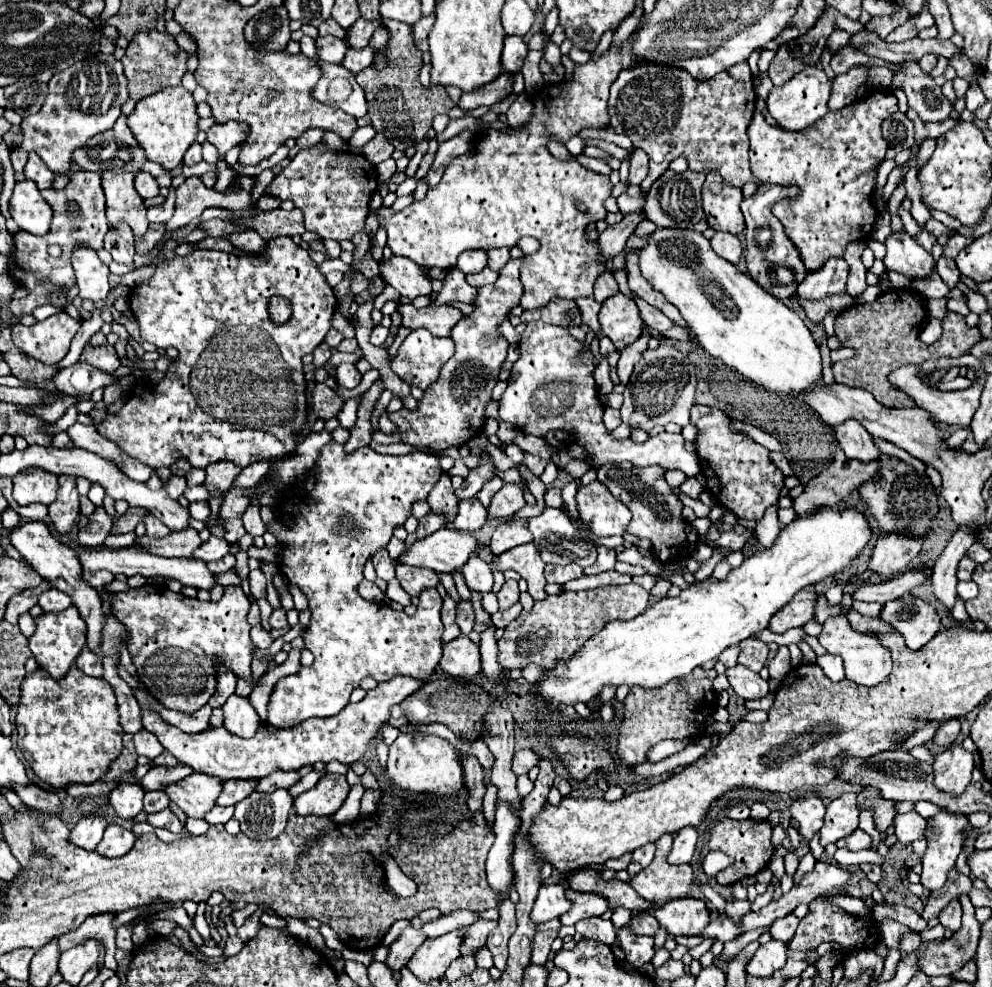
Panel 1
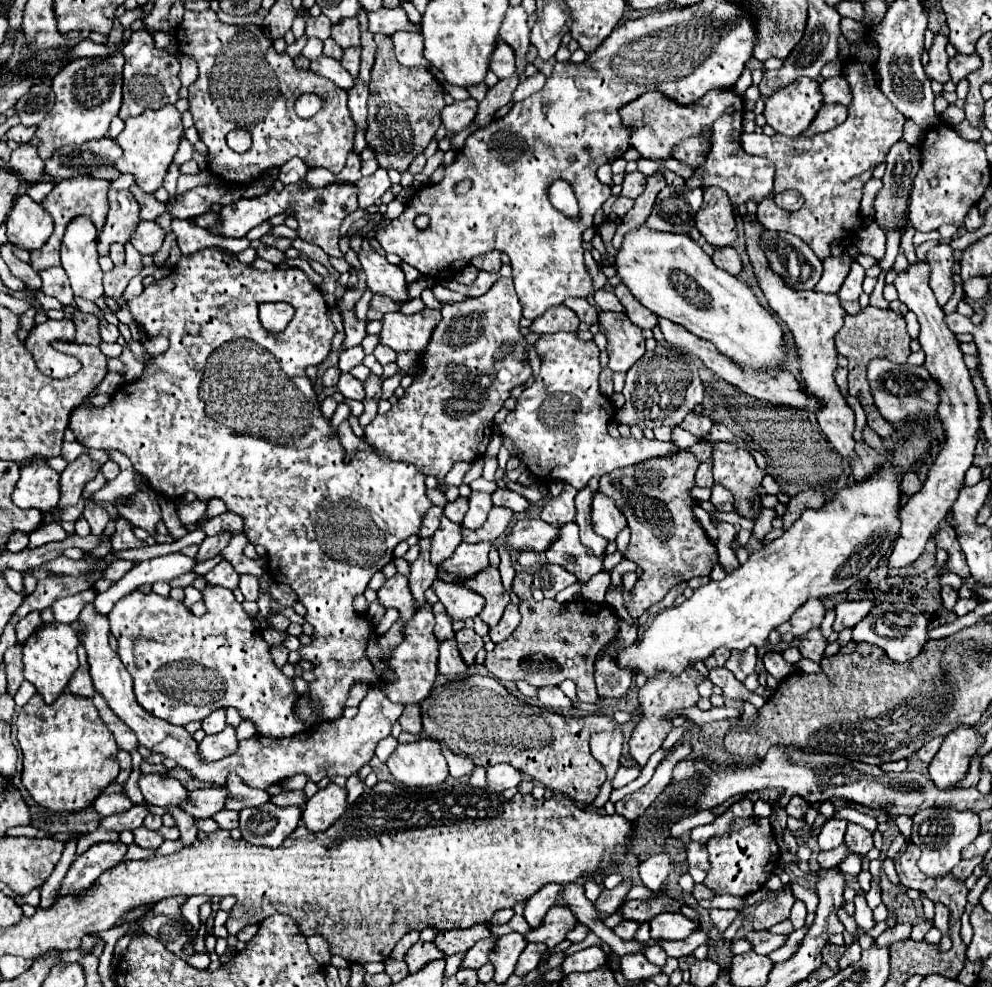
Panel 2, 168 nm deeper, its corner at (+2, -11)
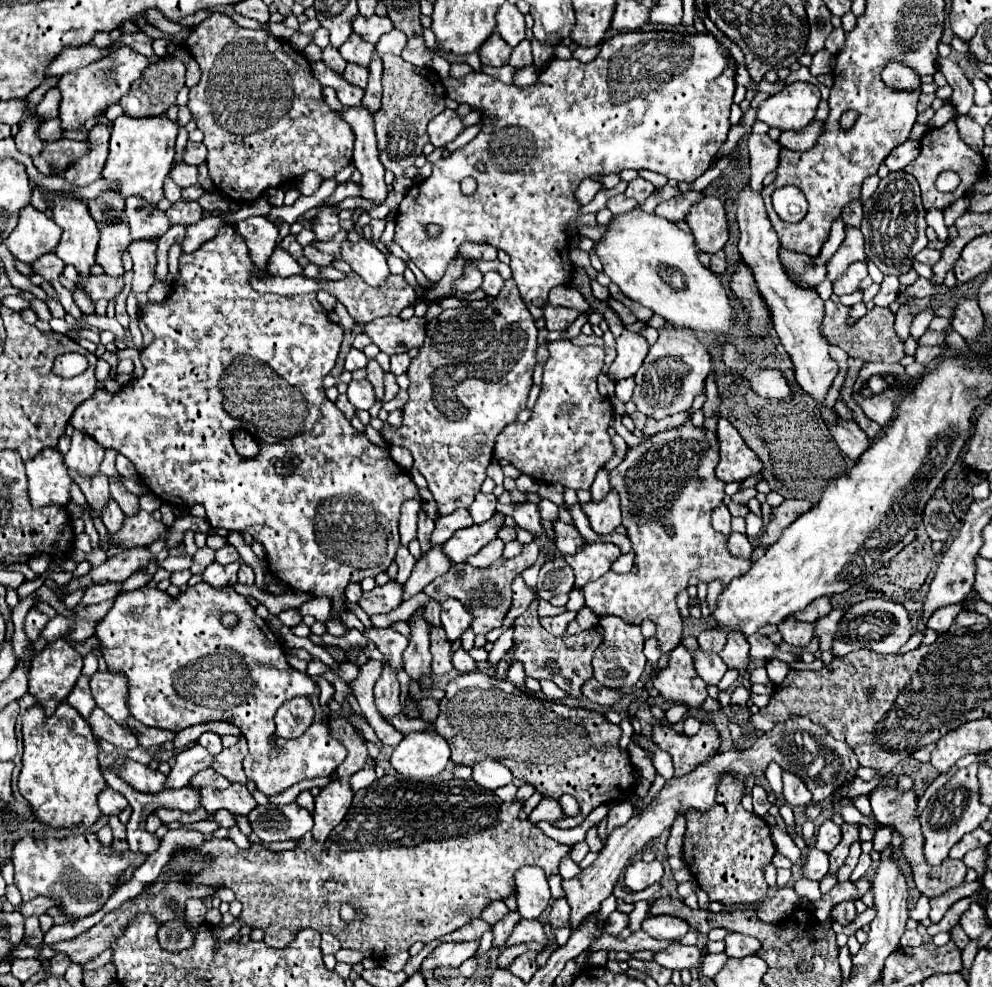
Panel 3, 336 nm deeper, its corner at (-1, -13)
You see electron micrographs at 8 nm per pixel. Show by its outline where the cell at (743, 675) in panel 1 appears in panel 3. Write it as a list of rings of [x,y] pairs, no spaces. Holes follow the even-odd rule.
[[[695,650],[693,654],[693,664],[697,674],[707,682],[707,684],[719,684],[723,674],[727,672],[725,662],[721,660],[719,654],[707,654],[701,650]]]

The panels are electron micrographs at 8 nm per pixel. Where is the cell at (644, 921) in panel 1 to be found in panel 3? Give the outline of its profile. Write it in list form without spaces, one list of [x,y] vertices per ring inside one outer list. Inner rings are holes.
[[[615,910],[613,914],[609,914],[609,918],[605,922],[605,932],[607,934],[619,934],[627,926],[629,926],[629,916],[619,912],[619,910]]]

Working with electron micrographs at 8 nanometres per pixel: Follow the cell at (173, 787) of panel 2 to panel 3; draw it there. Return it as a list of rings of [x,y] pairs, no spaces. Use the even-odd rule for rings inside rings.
[[[125,760],[119,766],[119,778],[123,778],[139,792],[149,792],[149,794],[161,792],[165,786],[165,776],[159,770],[151,770],[149,766],[143,766],[133,760]]]

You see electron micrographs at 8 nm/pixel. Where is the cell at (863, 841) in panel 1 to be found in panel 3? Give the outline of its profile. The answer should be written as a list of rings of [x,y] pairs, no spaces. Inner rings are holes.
[[[811,848],[807,858],[803,860],[803,866],[801,866],[801,874],[809,880],[821,880],[825,874],[829,872],[829,858],[825,852],[819,852],[817,848]]]

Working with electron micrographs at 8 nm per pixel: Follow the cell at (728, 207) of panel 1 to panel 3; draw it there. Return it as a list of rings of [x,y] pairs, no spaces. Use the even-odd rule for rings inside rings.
[[[703,196],[697,204],[693,204],[685,222],[689,224],[691,234],[695,236],[695,246],[701,252],[715,254],[729,238],[725,210],[715,196]]]

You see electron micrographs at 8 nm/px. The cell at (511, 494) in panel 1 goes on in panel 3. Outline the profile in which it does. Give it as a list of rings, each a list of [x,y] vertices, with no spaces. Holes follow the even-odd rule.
[[[495,514],[485,524],[473,524],[469,528],[457,530],[451,540],[443,544],[445,556],[449,556],[453,564],[467,562],[469,556],[477,554],[485,544],[489,544],[497,536],[497,530],[503,526],[503,518],[503,514]]]

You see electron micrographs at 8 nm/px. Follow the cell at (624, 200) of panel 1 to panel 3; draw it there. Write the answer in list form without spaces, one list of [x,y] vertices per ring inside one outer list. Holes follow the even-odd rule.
[[[617,194],[613,198],[607,200],[607,208],[613,212],[613,214],[619,214],[619,212],[631,212],[633,208],[637,208],[639,204],[633,200],[633,198],[627,198],[625,194]]]

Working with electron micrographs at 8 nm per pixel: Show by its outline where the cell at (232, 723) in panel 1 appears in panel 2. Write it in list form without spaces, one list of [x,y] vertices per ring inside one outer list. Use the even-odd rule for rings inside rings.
[[[226,726],[226,730],[218,732],[218,734],[210,734],[200,742],[200,756],[202,760],[220,760],[226,758],[230,754],[234,754],[234,750],[238,750],[238,738],[236,738],[236,728],[234,726]]]

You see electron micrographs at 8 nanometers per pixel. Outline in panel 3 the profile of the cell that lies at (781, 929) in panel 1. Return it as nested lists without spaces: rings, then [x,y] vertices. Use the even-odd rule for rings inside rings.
[[[729,932],[725,936],[725,954],[729,958],[743,958],[749,954],[757,954],[759,948],[761,948],[761,944],[753,936],[745,936],[745,934],[737,934],[737,932]]]

